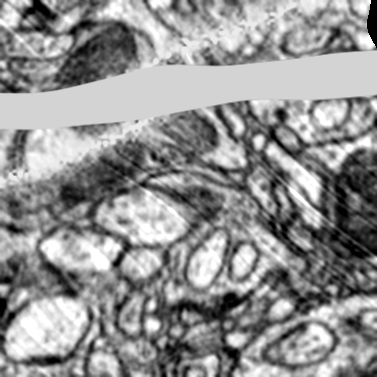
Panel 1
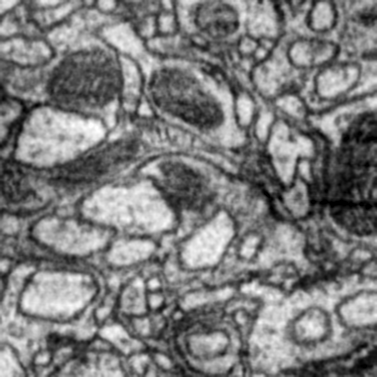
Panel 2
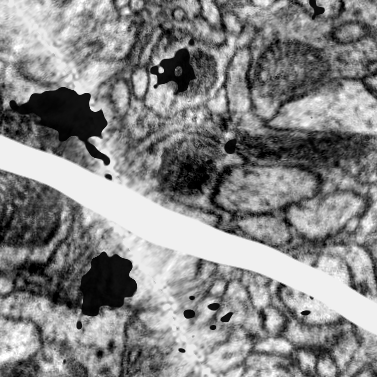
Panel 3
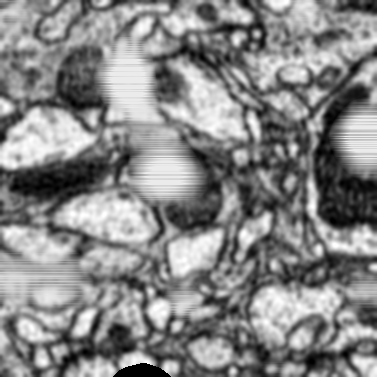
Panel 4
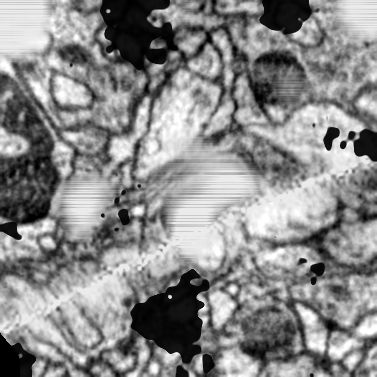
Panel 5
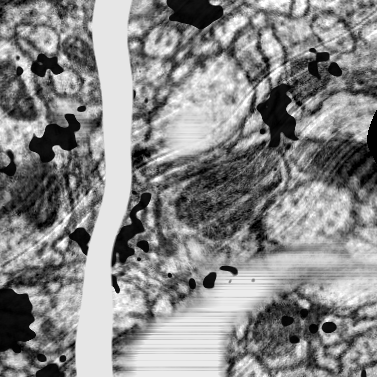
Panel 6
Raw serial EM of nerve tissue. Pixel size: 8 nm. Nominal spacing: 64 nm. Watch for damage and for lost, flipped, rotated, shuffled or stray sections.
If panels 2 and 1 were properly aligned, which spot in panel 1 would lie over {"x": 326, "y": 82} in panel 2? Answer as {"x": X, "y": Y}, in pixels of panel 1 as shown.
{"x": 318, "y": 113}

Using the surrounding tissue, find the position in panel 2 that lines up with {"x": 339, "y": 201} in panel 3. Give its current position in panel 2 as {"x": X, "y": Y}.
{"x": 44, "y": 226}

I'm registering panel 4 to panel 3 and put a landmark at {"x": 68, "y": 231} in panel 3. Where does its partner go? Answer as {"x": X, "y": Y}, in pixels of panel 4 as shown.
{"x": 312, "y": 212}

